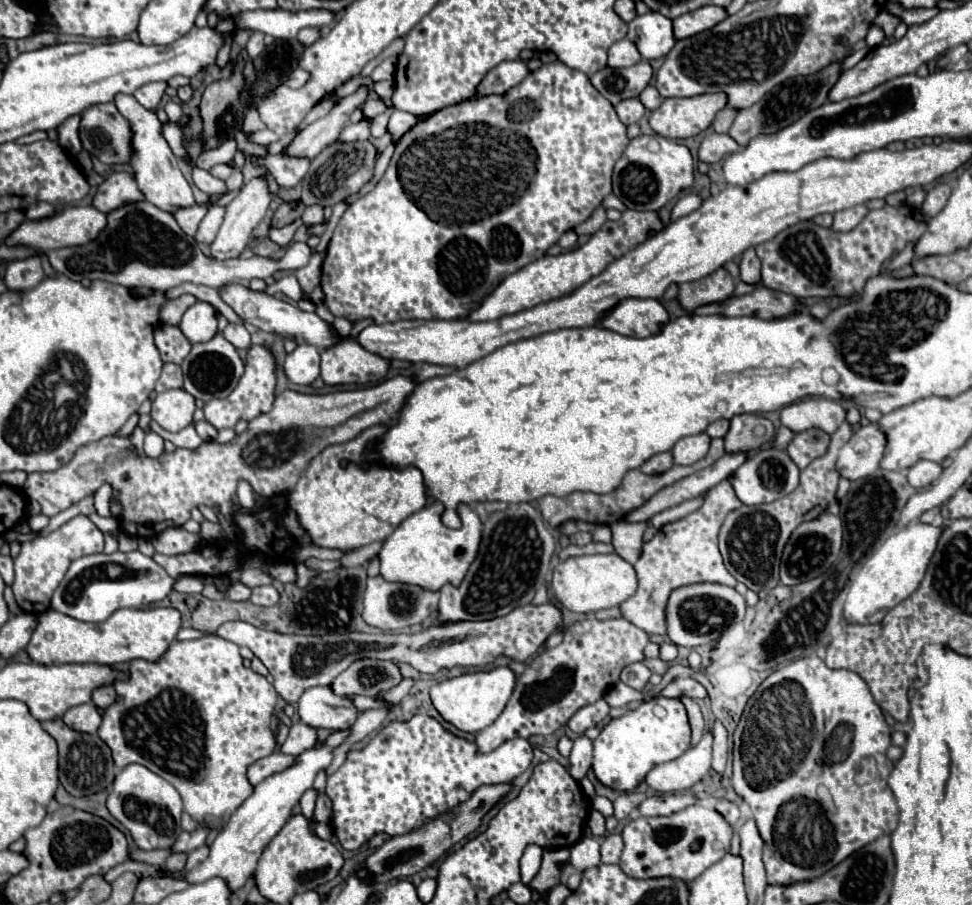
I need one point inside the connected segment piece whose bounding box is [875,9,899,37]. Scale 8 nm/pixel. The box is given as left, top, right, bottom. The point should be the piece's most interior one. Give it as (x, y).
(886, 21)

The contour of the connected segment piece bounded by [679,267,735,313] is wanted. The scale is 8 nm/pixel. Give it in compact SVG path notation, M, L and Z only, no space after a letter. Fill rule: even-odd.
M725 267L717 269L715 273L707 275L705 279L689 281L679 285L679 303L687 313L693 313L699 303L715 303L719 299L727 299L727 295L733 295L735 283L733 277L727 273Z

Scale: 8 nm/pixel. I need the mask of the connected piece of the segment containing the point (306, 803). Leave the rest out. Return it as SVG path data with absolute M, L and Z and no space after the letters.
M309 789L303 797L301 797L301 811L303 811L303 815L311 821L313 819L313 811L315 811L315 799L317 799L317 791L315 789Z

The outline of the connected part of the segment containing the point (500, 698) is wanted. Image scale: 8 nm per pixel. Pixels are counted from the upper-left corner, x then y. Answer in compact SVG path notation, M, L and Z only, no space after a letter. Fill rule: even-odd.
M495 667L491 671L465 673L433 685L431 701L445 721L453 723L461 731L477 733L487 725L491 725L501 715L513 693L513 687L515 687L515 673L511 671L511 667Z

